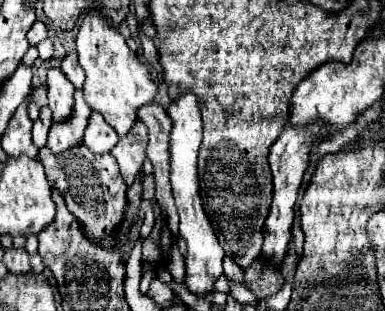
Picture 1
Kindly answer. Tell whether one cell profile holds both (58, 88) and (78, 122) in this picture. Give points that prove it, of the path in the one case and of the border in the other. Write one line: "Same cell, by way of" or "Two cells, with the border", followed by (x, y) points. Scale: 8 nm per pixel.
Two cells, with the border (52, 123), (60, 123), (60, 121), (67, 121), (72, 116), (74, 106), (74, 93), (76, 89)

